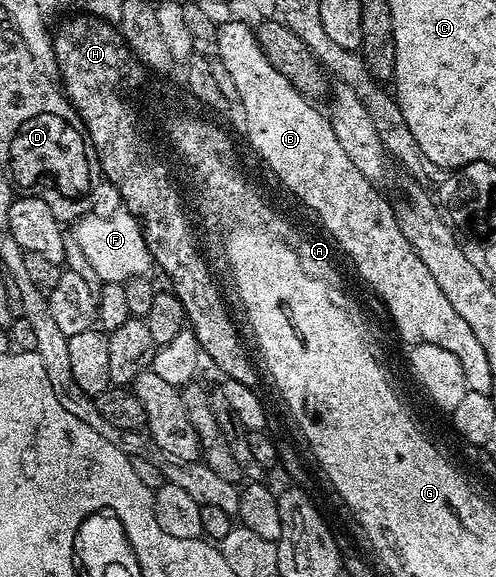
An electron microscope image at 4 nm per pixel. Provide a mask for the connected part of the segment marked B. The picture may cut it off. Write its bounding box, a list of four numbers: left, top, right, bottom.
[218,18,478,346]

